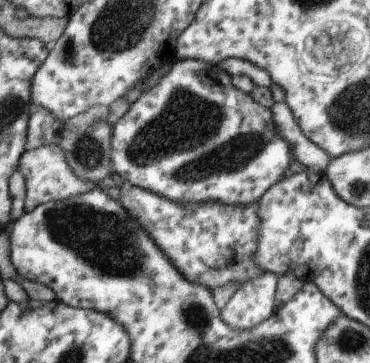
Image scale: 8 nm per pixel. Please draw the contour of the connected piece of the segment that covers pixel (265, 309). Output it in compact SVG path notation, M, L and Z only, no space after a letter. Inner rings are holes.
M266 272L238 288L221 311L221 318L237 330L249 330L274 316L278 276Z

